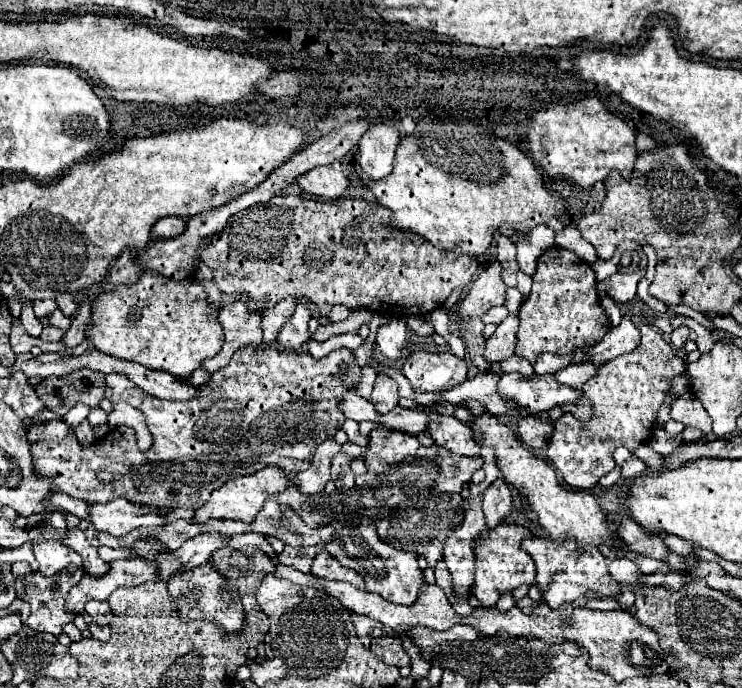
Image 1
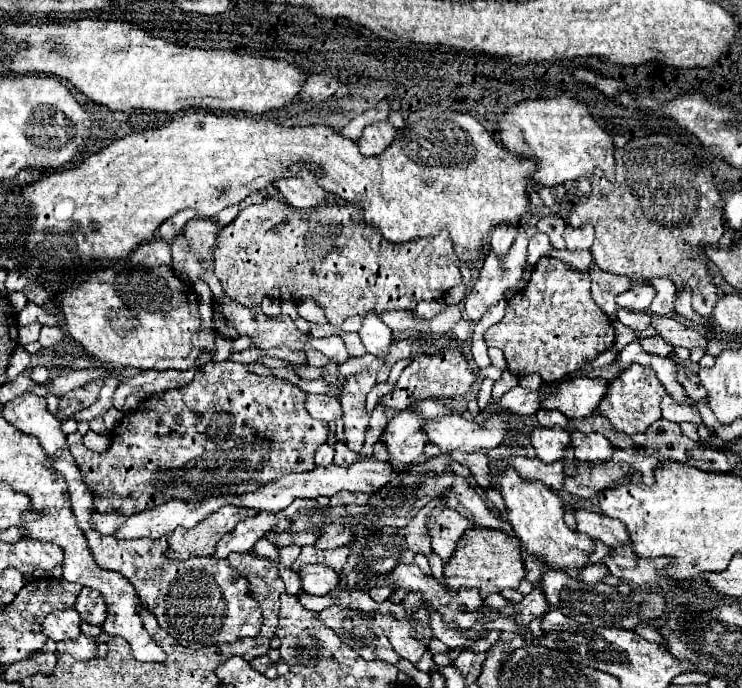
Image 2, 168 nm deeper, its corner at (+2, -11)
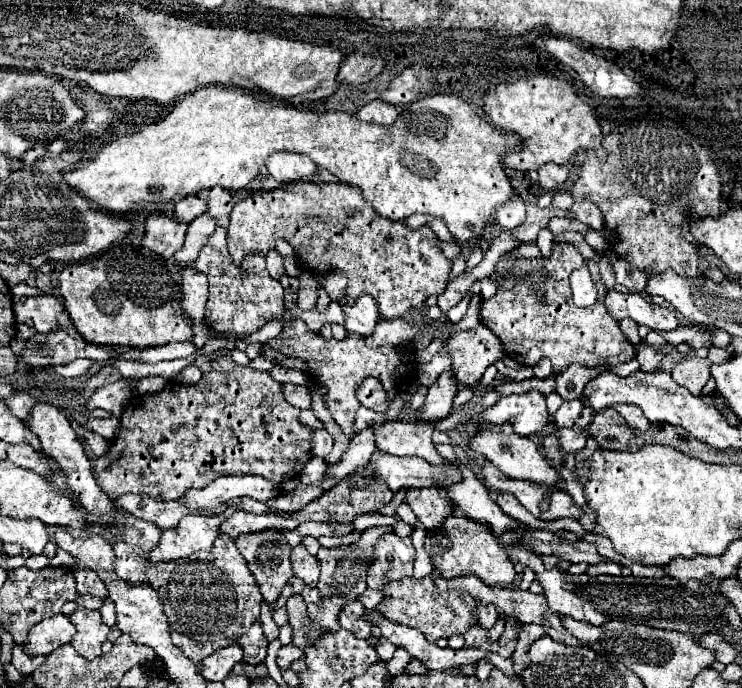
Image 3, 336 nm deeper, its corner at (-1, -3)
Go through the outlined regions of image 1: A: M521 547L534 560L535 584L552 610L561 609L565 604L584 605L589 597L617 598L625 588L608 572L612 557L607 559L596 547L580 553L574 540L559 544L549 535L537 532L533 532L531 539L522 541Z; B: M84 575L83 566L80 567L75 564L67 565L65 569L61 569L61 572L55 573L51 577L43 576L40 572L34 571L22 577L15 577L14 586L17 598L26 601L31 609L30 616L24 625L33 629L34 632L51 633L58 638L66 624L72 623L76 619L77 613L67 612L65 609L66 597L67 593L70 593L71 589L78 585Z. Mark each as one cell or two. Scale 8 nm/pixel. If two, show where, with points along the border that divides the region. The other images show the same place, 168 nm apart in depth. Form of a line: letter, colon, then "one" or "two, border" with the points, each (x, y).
A: one
B: one

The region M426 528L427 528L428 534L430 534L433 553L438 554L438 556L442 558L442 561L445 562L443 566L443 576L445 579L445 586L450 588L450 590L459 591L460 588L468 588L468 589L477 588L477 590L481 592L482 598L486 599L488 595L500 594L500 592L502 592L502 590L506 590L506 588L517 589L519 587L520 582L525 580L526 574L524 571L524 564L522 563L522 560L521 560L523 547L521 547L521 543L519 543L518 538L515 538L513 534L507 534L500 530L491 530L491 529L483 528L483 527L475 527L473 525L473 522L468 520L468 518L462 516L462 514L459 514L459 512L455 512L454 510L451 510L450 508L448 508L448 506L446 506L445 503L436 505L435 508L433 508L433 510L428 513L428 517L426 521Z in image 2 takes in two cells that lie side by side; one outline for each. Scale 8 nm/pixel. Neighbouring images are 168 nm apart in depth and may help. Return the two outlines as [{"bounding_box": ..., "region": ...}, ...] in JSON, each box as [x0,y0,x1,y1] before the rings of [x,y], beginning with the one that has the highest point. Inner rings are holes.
[{"bounding_box":[426,503,474,562],"region":[[[445,503],[436,505],[428,513],[426,521],[433,553],[438,554],[442,561],[448,562],[464,531],[472,527],[474,527],[473,522],[448,508]]]},{"bounding_box":[443,527,526,599],"region":[[[483,527],[468,528],[456,544],[450,560],[443,566],[445,586],[453,591],[477,588],[483,599],[488,595],[500,594],[506,588],[517,589],[526,576],[521,560],[522,551],[521,543],[513,534]]]}]

